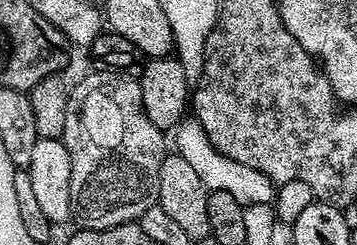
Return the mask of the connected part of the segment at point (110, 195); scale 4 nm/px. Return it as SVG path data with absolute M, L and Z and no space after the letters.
M119 71L98 72L81 78L70 90L69 111L65 111L65 131L61 138L71 160L71 215L81 229L108 229L138 222L139 216L159 200L159 176L165 156L164 130L158 129L149 115L145 115L138 80Z

